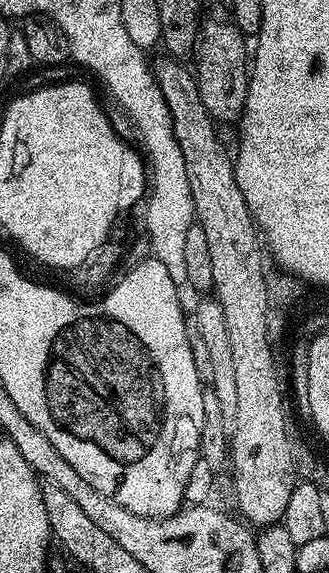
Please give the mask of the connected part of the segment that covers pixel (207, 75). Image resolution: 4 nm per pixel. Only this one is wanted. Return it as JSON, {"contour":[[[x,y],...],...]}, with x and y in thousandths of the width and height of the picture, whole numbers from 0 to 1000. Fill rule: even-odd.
{"contour":[[[705,35],[620,38],[593,87],[593,133],[605,166],[629,194],[663,213],[717,213],[745,190],[763,126],[763,92],[760,87],[745,87],[745,77],[745,59],[723,54]]]}

